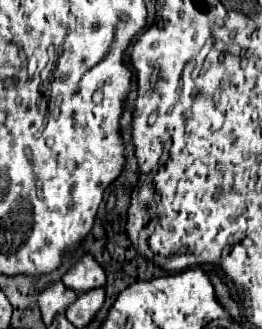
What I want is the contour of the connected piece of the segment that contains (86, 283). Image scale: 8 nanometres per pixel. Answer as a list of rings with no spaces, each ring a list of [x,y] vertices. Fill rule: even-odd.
[[[82,255],[78,259],[78,263],[62,279],[62,283],[66,285],[66,289],[72,289],[76,293],[86,293],[90,289],[104,287],[106,285],[106,273],[90,255]]]

